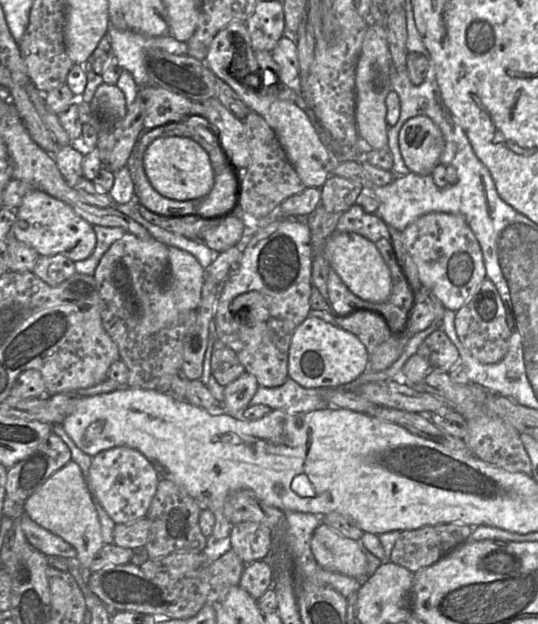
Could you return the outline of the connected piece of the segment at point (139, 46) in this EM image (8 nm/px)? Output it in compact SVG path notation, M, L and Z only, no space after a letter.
M110 26L108 36L111 53L117 58L119 65L131 73L139 87L149 85L144 60L150 49L162 49L172 55L188 53L187 42L177 41L169 33L149 36Z

